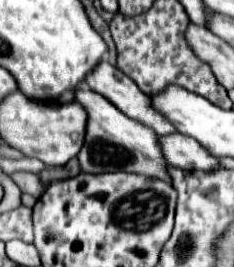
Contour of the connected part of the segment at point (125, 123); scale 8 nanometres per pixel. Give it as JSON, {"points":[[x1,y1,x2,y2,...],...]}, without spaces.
{"points":[[87,86,77,88,77,102,87,110,87,126,85,126,85,142,79,152,79,162,83,172,107,172,107,170,125,170,133,174,145,174,161,180,169,180,167,162,163,160,161,148,157,144,157,136,149,126,141,126,139,120,125,116,115,104,109,104,105,96,97,96]]}

